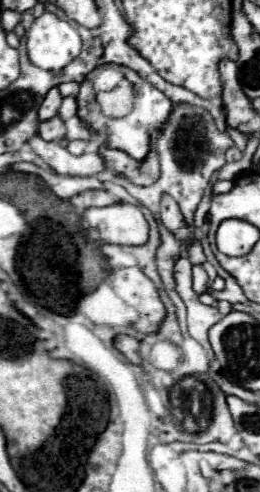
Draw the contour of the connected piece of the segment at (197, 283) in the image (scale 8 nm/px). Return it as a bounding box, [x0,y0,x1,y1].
[193,265,207,295]

